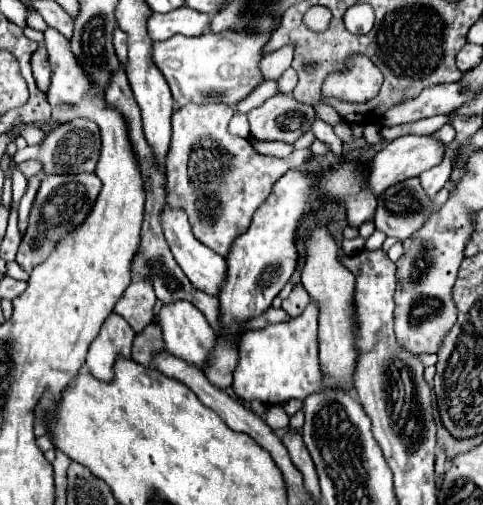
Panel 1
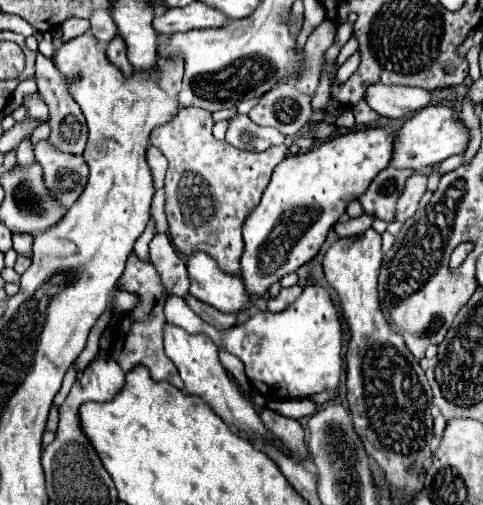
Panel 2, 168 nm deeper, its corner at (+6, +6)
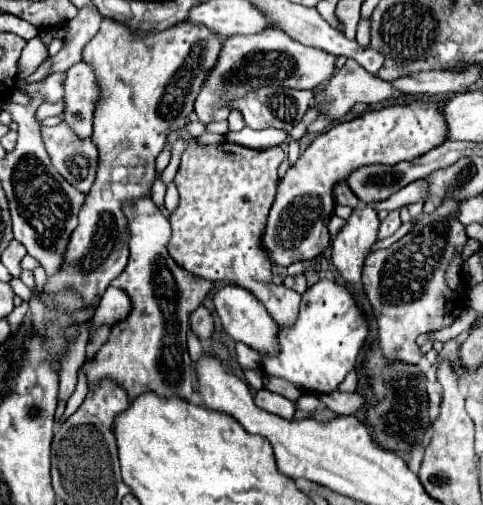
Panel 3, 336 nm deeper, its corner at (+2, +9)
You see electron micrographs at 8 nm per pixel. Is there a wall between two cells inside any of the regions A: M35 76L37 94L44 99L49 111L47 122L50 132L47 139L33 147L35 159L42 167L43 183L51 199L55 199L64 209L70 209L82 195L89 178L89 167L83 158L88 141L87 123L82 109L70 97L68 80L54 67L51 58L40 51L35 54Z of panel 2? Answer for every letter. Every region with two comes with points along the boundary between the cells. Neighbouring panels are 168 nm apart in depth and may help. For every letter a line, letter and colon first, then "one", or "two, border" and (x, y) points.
A: two, border (47, 139), (53, 147), (61, 151), (82, 156)

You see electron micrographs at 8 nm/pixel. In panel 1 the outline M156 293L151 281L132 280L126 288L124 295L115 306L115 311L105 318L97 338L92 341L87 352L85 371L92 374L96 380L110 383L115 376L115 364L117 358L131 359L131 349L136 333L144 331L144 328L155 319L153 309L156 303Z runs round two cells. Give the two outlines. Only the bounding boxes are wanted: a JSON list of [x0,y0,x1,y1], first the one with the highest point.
[[114,280,156,333],[85,313,134,383]]

